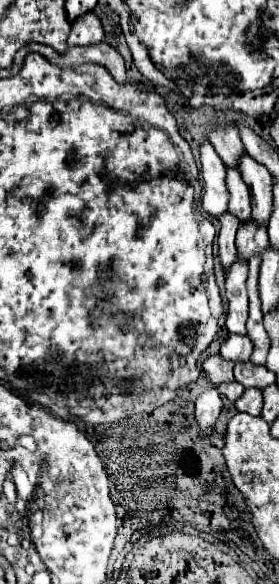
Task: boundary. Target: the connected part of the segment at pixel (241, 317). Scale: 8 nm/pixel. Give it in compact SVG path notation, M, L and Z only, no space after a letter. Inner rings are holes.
M235 260L235 264L231 266L229 274L227 274L227 300L229 300L229 308L227 308L227 320L225 326L231 334L247 334L245 330L245 322L247 322L247 288L245 288L245 280L247 280L247 264L243 260Z

